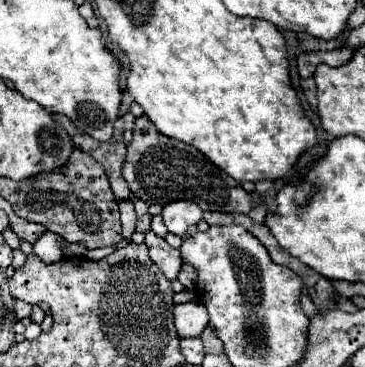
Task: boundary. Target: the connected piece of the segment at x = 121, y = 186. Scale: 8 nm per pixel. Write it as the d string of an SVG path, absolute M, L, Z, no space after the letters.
M73 134L73 140L77 140L77 144L87 154L91 154L99 164L103 164L115 198L133 200L133 194L121 176L121 166L125 162L125 144L123 142L95 142L93 138L87 138L87 134Z

